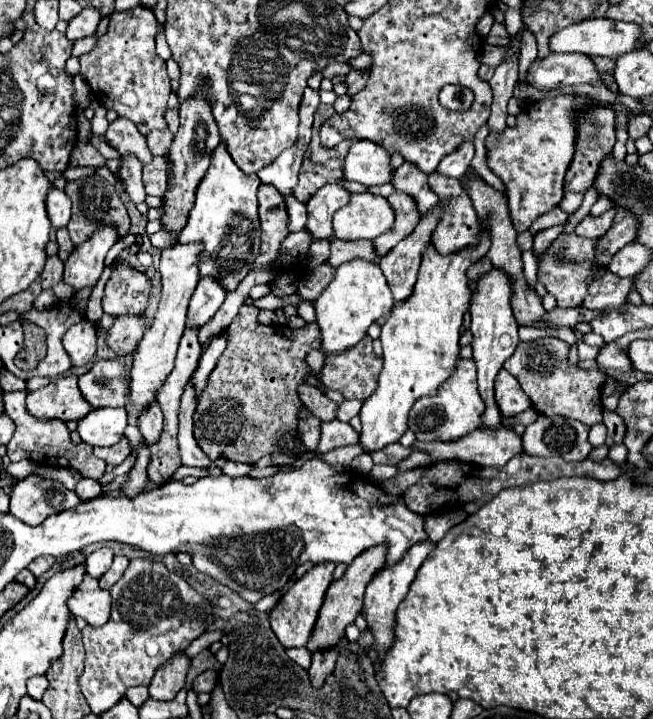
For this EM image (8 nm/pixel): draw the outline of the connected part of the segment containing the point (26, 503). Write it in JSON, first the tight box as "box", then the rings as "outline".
{"box":[9,476,81,526],"outline":[[[27,476],[13,486],[9,512],[29,526],[39,526],[47,516],[69,510],[77,504],[81,504],[81,500],[77,500],[77,496],[73,496],[73,492],[61,482]]]}

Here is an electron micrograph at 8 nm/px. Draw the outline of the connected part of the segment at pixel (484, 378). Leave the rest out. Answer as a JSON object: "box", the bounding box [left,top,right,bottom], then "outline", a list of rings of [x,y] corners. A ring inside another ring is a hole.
{"box":[471,268,519,428],"outline":[[[493,268],[489,274],[481,276],[481,280],[477,282],[477,292],[471,298],[471,334],[473,334],[473,360],[477,364],[477,372],[479,372],[479,394],[485,402],[485,414],[483,418],[483,428],[497,428],[501,426],[501,414],[499,408],[495,404],[493,398],[493,382],[497,372],[501,370],[503,362],[515,352],[515,346],[519,344],[519,336],[517,336],[517,320],[513,318],[511,312],[511,284],[509,284],[509,276],[505,276],[505,272],[499,272],[497,268]]]}

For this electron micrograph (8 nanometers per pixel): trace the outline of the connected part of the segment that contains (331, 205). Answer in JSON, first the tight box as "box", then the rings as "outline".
{"box":[305,184,351,242],"outline":[[[327,184],[309,198],[305,228],[311,234],[313,242],[333,236],[331,216],[349,202],[349,196],[351,194],[341,184]]]}

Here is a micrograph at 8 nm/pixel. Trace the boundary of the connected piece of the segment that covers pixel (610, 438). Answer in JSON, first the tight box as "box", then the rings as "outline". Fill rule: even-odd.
{"box":[603,412,625,446],"outline":[[[603,412],[603,424],[607,426],[607,446],[613,446],[613,444],[619,444],[623,442],[623,436],[625,436],[625,422],[623,418],[617,414],[617,412]]]}

